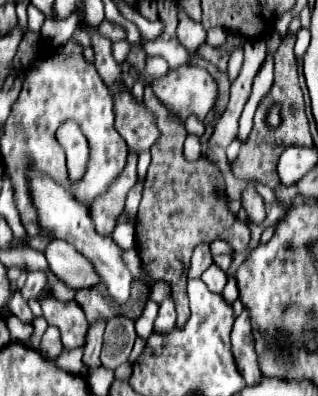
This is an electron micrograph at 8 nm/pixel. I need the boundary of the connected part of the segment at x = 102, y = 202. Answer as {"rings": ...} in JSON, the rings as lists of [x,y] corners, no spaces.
{"rings":[[[130,153],[120,179],[116,179],[116,183],[108,189],[108,193],[104,193],[100,199],[96,199],[96,203],[92,203],[92,209],[90,209],[92,219],[96,223],[96,231],[100,231],[102,235],[112,233],[112,229],[116,225],[116,217],[122,213],[126,193],[136,183],[136,159],[138,159],[138,155]]]}

